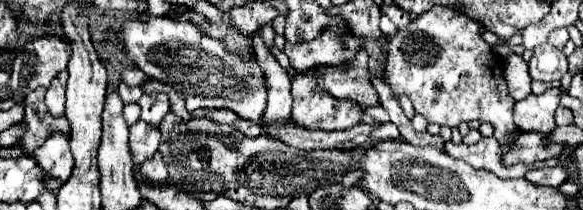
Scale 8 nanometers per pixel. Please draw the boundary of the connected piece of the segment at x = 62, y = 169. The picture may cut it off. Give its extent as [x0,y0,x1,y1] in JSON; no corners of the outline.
[35,133,73,189]

